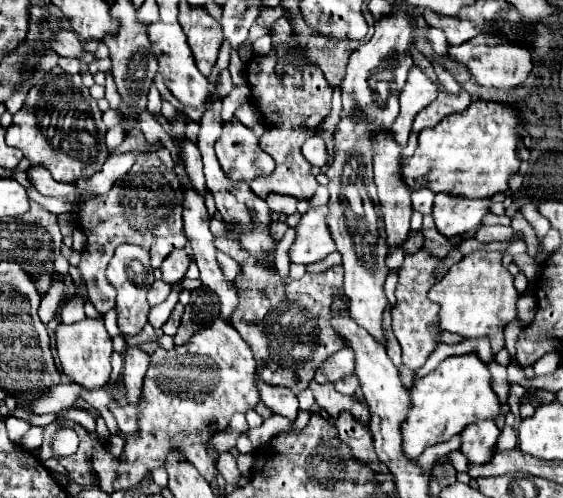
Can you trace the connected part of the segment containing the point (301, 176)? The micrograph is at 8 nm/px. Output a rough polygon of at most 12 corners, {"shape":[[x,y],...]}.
{"shape":[[276,55],[246,67],[276,169],[250,187],[312,197],[320,183],[302,155],[330,113],[318,67],[274,73]]}

